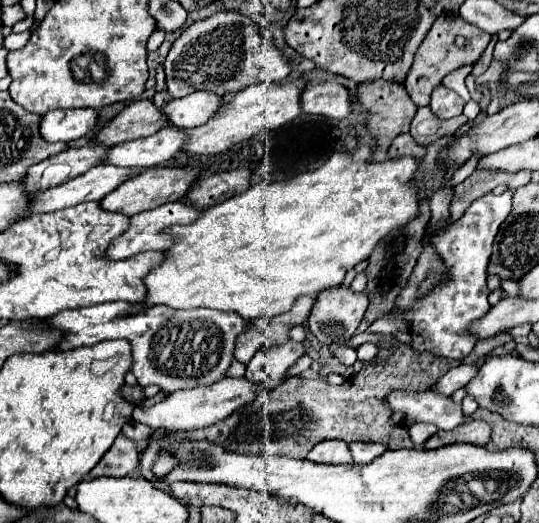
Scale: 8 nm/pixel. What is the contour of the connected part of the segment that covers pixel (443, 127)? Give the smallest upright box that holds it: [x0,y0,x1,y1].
[410,107,468,145]

